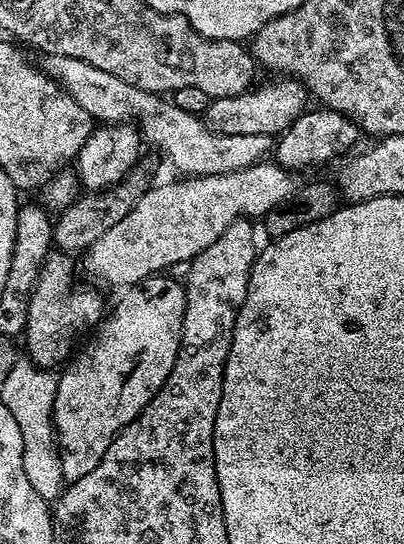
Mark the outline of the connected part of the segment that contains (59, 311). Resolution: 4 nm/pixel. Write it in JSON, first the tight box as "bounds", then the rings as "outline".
{"bounds":[23,252,103,370],"outline":[[[50,252],[49,256],[45,258],[41,274],[37,276],[37,282],[33,288],[29,314],[27,315],[27,327],[23,334],[23,349],[24,352],[25,349],[29,352],[26,353],[28,360],[35,362],[41,369],[56,370],[58,367],[64,366],[74,352],[73,344],[76,343],[77,336],[84,329],[90,328],[89,330],[92,330],[100,325],[103,320],[100,295],[93,289],[73,289],[73,261],[74,258],[68,253]]]}

